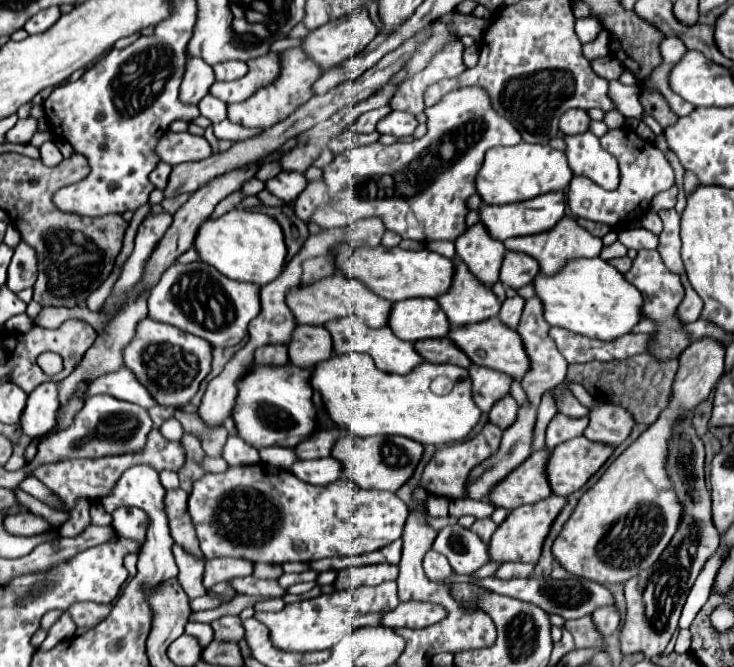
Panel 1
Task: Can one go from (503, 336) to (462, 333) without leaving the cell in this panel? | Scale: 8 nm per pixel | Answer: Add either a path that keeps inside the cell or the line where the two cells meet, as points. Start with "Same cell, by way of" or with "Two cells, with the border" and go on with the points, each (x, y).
Same cell, by way of (496, 342)

